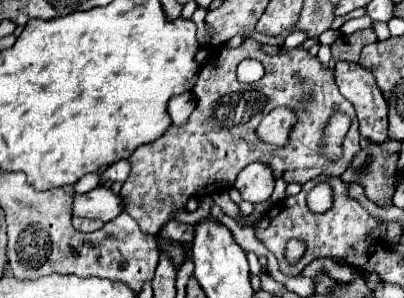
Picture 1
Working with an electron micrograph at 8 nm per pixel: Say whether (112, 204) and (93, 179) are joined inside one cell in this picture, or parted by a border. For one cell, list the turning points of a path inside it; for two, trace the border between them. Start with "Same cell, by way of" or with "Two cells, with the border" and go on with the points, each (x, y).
Two cells, with the border (74, 194), (82, 195), (88, 193), (89, 191), (92, 191), (93, 189), (96, 189), (99, 186)

